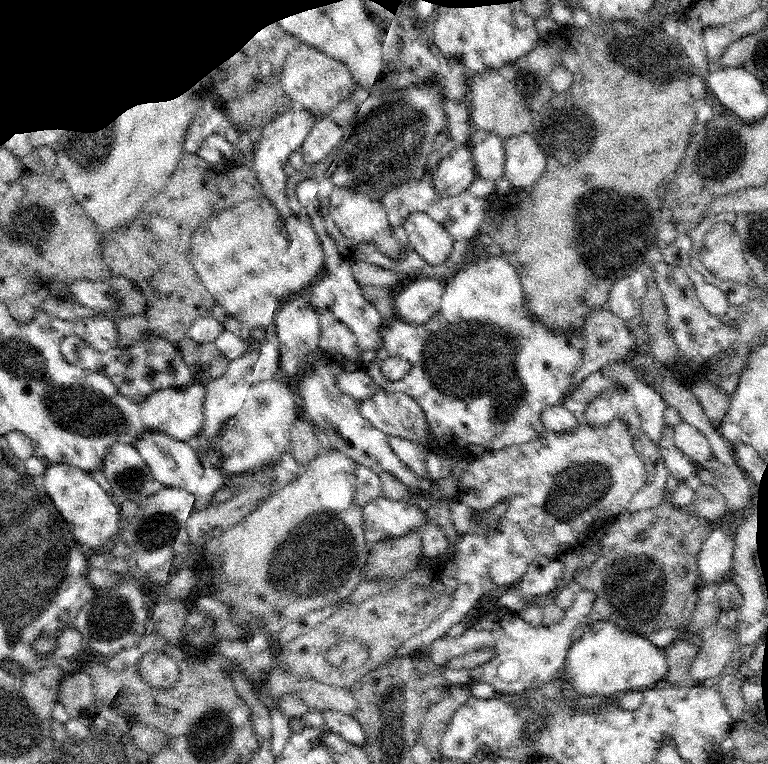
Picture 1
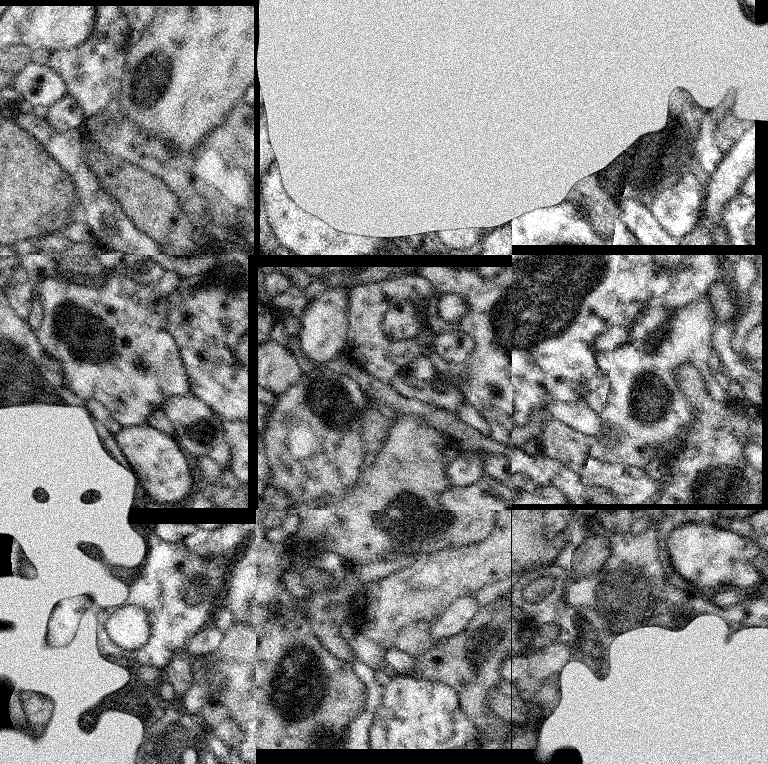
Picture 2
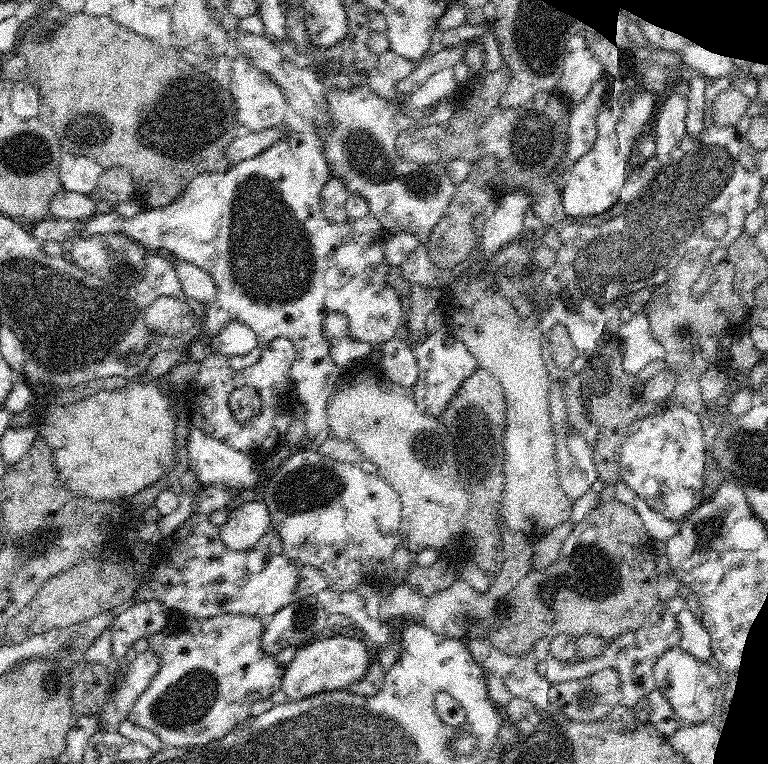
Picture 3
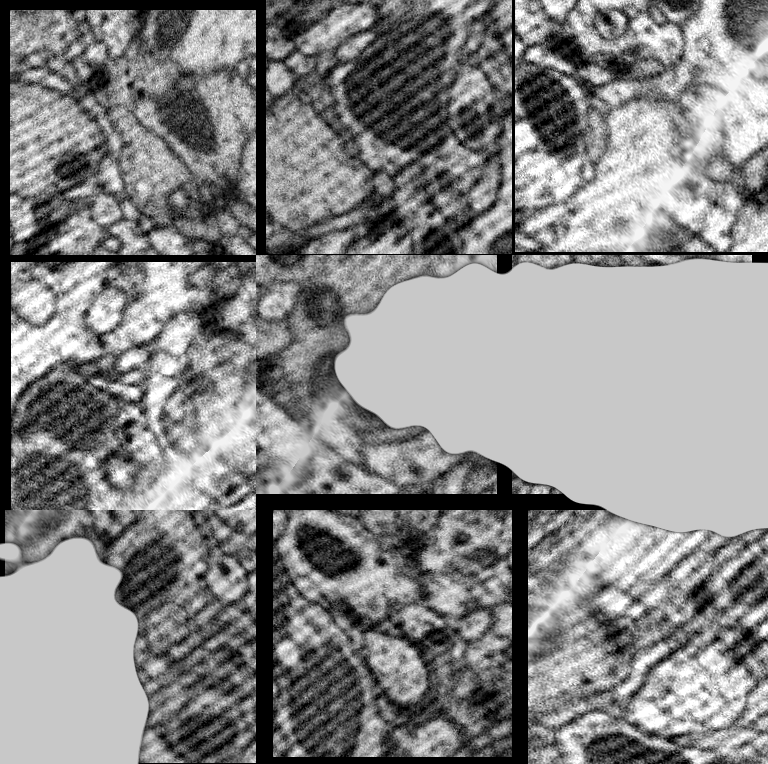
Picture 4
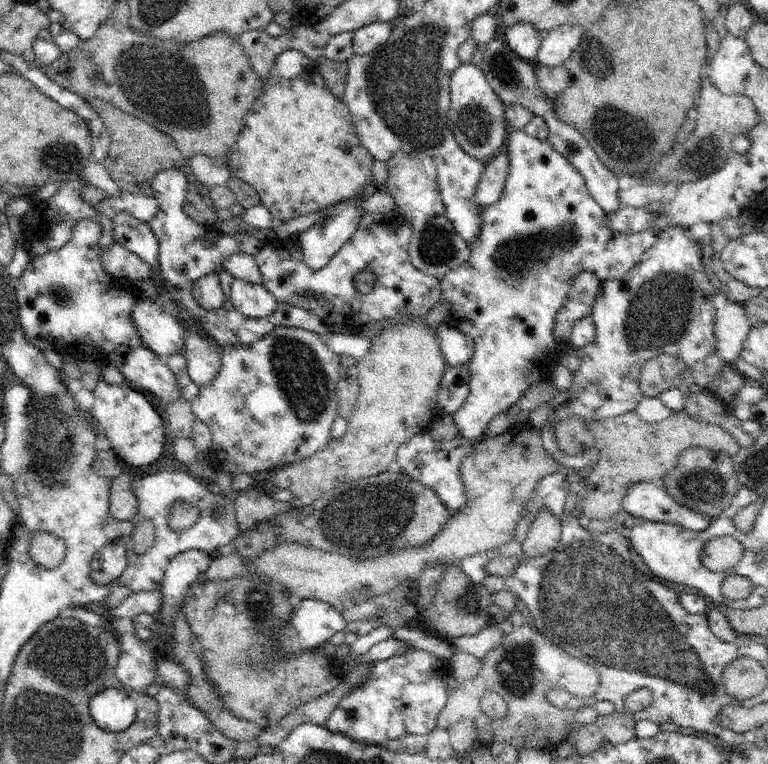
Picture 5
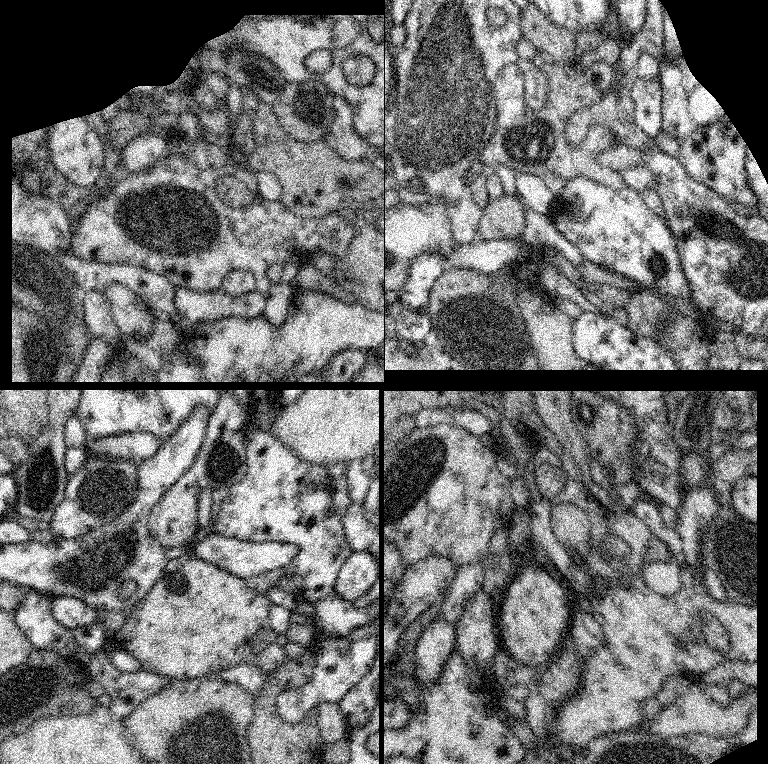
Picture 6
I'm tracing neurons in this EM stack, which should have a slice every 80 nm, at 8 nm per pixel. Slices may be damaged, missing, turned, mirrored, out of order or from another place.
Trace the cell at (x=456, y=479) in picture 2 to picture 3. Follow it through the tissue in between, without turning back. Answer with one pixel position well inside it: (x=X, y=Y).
(x=399, y=362)

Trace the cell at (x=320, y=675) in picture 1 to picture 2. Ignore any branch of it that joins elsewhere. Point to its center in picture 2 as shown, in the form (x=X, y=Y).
(x=385, y=607)

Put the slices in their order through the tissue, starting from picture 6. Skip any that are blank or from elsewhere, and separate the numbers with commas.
6, 5, 4, 3, 2, 1

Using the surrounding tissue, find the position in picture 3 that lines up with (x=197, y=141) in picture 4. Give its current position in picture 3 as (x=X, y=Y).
(x=53, y=539)

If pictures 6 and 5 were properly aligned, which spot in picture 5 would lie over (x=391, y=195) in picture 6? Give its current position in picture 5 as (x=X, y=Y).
(x=548, y=510)

